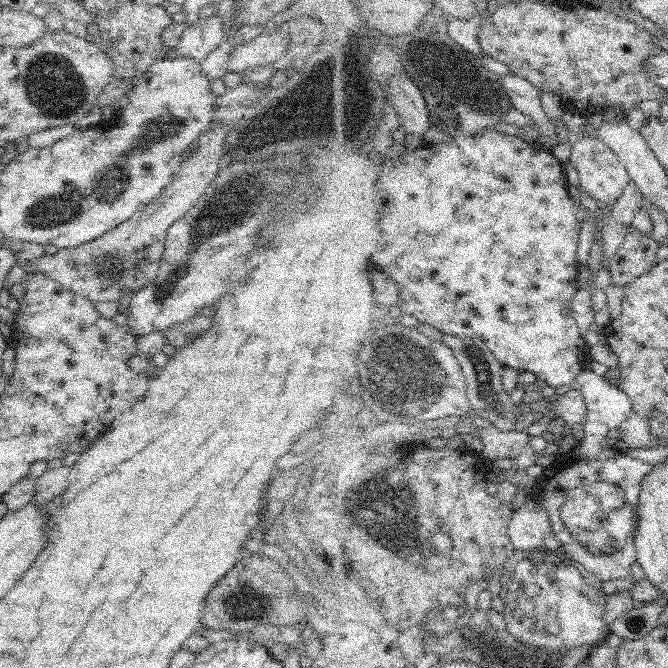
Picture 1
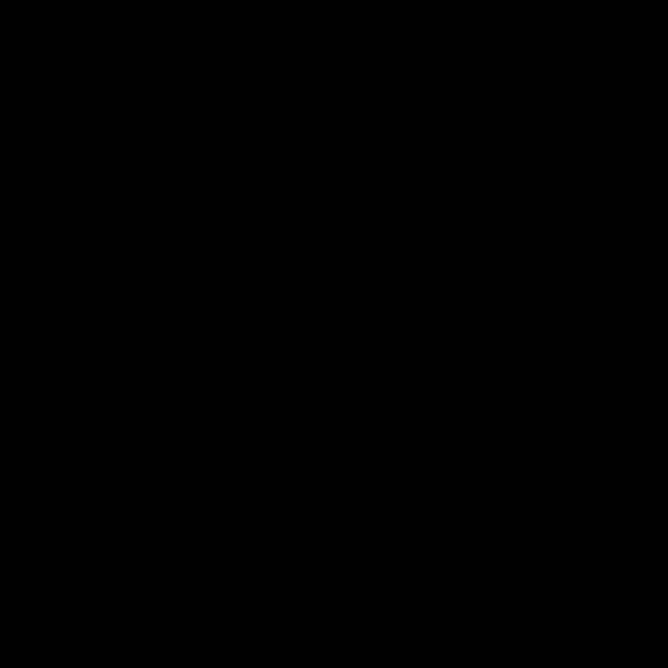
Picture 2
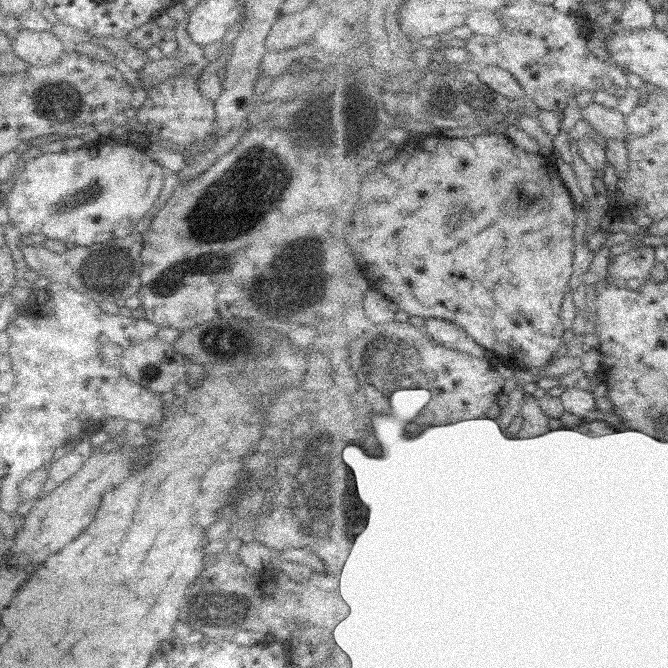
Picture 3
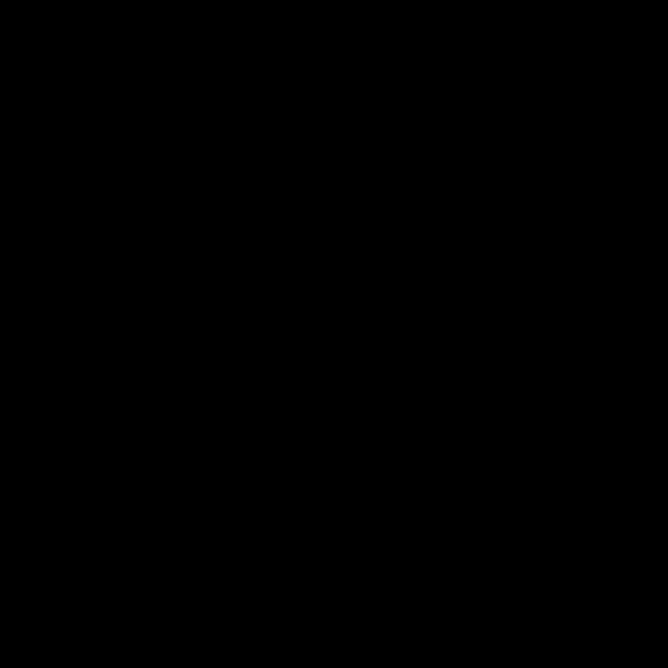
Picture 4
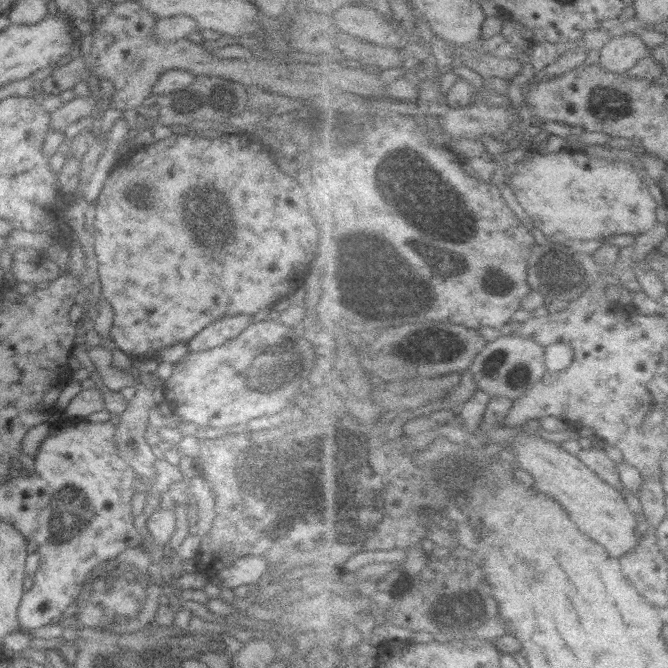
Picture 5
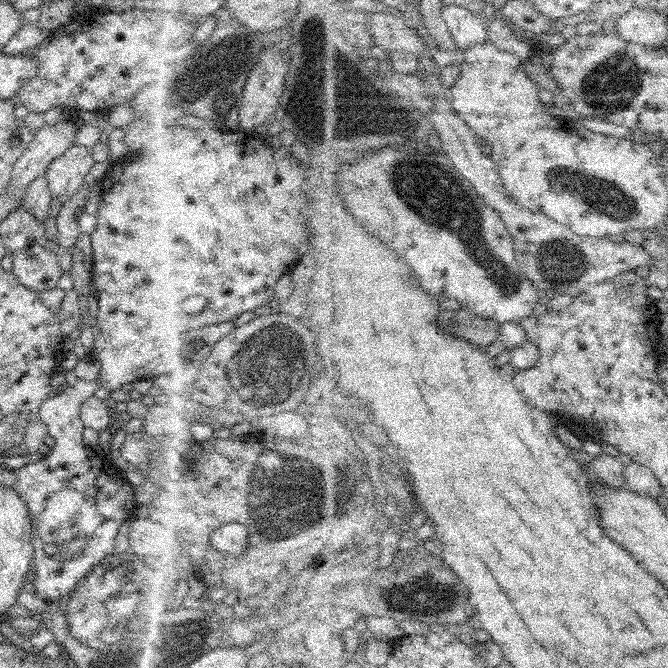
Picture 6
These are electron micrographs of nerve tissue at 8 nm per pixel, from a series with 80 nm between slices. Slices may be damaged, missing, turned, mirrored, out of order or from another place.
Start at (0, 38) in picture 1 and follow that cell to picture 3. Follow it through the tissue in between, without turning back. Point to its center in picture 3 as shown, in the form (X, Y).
(39, 48)

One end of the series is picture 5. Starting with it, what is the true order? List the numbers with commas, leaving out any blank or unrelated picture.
5, 3, 6, 1

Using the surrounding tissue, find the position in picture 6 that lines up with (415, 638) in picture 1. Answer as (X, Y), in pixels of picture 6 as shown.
(253, 631)

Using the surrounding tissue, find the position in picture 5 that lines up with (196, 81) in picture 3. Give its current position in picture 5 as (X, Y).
(471, 81)

